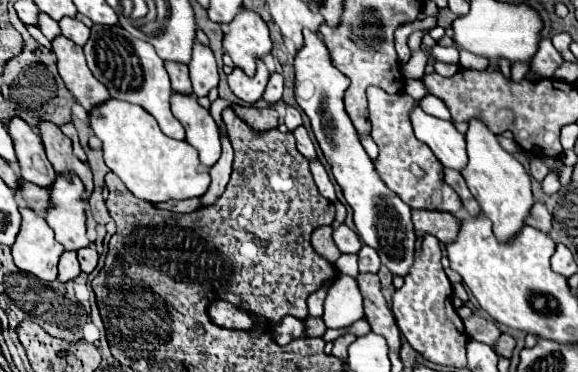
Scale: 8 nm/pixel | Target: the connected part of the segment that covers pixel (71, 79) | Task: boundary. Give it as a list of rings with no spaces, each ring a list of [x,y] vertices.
[[[58,35],[52,41],[52,51],[56,53],[58,73],[62,81],[86,111],[98,105],[98,101],[106,101],[106,97],[110,97],[108,89],[88,69],[80,45],[74,45],[74,41],[70,41],[68,37]]]

